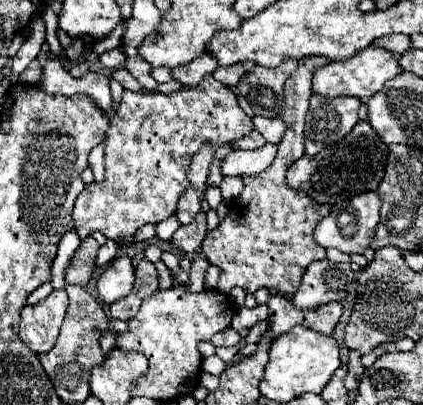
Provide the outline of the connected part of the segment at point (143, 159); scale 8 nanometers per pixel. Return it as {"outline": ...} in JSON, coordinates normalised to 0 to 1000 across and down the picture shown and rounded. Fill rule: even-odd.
{"outline":[[[137,143],[104,148],[104,183],[85,202],[95,222],[109,232],[137,232],[137,227],[199,227],[222,242],[222,252],[255,281],[260,291],[260,326],[246,341],[251,356],[251,444],[241,454],[208,454],[199,474],[184,484],[175,504],[175,553],[189,593],[203,593],[222,568],[241,573],[251,588],[279,593],[279,588],[307,588],[331,558],[340,553],[374,553],[388,538],[407,533],[416,523],[421,489],[430,474],[440,474],[444,459],[444,410],[463,375],[473,375],[473,360],[496,351],[506,365],[520,365],[534,351],[563,346],[582,331],[591,331],[596,301],[591,286],[567,267],[558,232],[534,217],[530,207],[515,207],[515,198],[492,183],[482,188],[478,207],[459,217],[459,227],[421,222],[407,232],[331,232],[293,222],[288,257],[279,277],[265,277],[260,198],[241,183],[208,178],[199,193],[170,193]]]}

